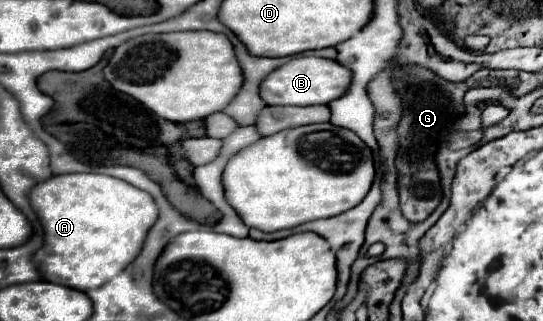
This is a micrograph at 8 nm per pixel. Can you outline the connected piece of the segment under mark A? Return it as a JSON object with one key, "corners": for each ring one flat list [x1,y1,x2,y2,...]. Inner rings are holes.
{"corners":[[99,173,53,175,47,181,41,181,39,185,31,187,31,193,27,197,43,225,41,255,35,255,39,273,43,273,43,279,51,283,59,283,79,291,101,287,111,277,119,275,119,271,123,271,139,255,143,239,147,237,149,227,159,215,159,209,151,195,129,185,127,181]]}

